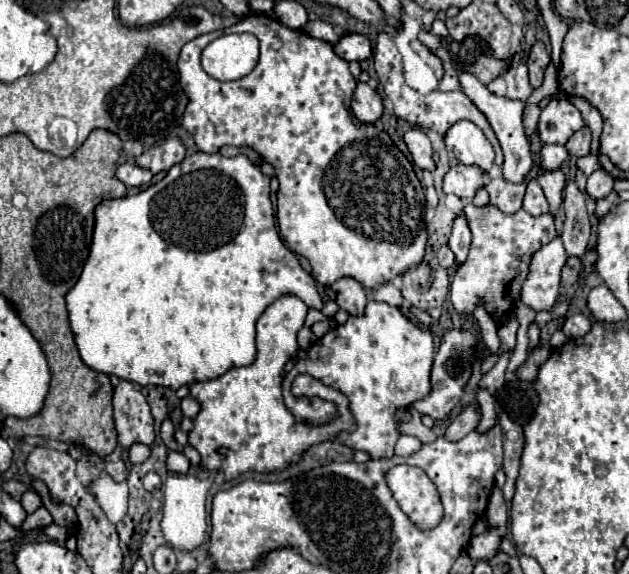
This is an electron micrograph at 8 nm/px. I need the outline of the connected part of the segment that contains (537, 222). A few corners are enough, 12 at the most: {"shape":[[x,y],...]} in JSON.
{"shape":[[466,204],[474,238],[450,284],[462,316],[484,302],[502,322],[550,214]]}

